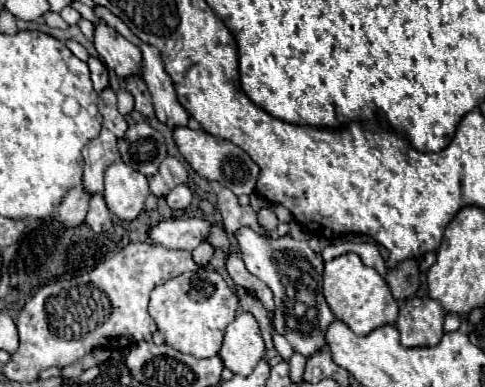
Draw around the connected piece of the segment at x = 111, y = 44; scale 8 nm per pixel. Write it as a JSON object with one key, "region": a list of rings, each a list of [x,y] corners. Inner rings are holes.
{"region":[[[99,23],[95,27],[95,39],[93,39],[97,53],[103,57],[105,65],[117,73],[117,77],[141,77],[141,49],[127,41],[123,35],[119,35],[113,27],[107,23]]]}

